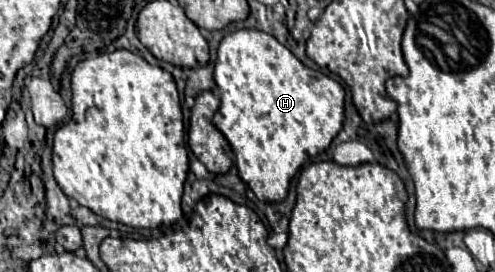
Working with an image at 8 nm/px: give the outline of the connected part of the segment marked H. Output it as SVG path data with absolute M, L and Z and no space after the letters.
M237 30L227 34L219 44L215 64L215 82L221 96L221 106L213 116L213 124L223 132L235 152L239 178L249 184L255 196L263 202L283 202L291 178L313 156L329 148L345 120L343 86L319 70L301 64L283 44L261 30Z

